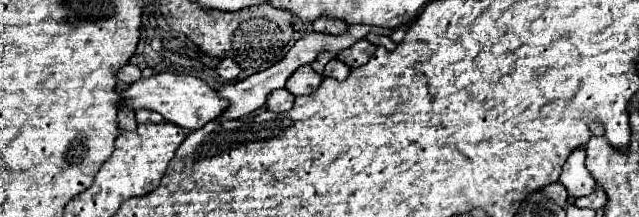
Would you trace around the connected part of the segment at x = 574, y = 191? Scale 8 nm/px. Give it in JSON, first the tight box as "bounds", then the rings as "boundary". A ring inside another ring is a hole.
{"bounds":[559,147,597,197],"boundary":[[[585,147],[575,149],[569,159],[565,161],[565,167],[561,171],[561,179],[559,179],[571,197],[583,197],[583,195],[591,195],[597,187],[595,179],[587,173],[585,167]]]}

